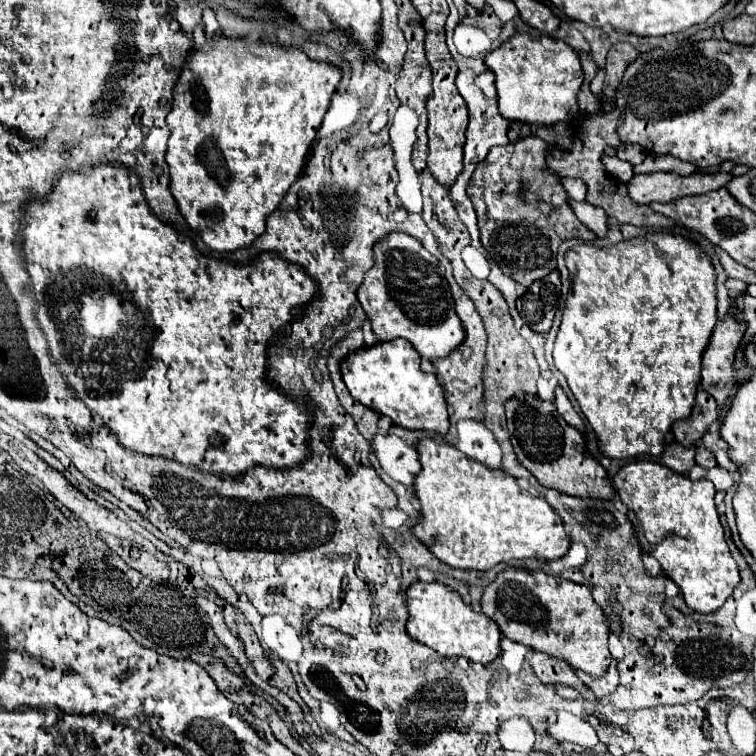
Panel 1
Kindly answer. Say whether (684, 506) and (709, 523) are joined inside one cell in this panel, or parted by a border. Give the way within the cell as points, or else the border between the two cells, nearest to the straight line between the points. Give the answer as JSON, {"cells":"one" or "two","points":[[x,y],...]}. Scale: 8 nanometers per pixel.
{"cells":"one","points":[[705,531]]}

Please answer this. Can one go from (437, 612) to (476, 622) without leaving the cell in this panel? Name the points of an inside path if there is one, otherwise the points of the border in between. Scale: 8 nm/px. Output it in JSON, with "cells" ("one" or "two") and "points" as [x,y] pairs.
{"cells":"one","points":[[446,625],[474,617]]}

